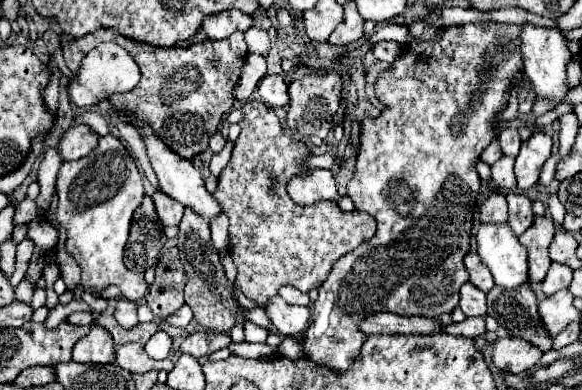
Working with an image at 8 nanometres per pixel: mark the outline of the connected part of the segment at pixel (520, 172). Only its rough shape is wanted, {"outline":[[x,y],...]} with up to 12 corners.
{"outline":[[535,132],[515,158],[517,188],[537,184],[551,136]]}

